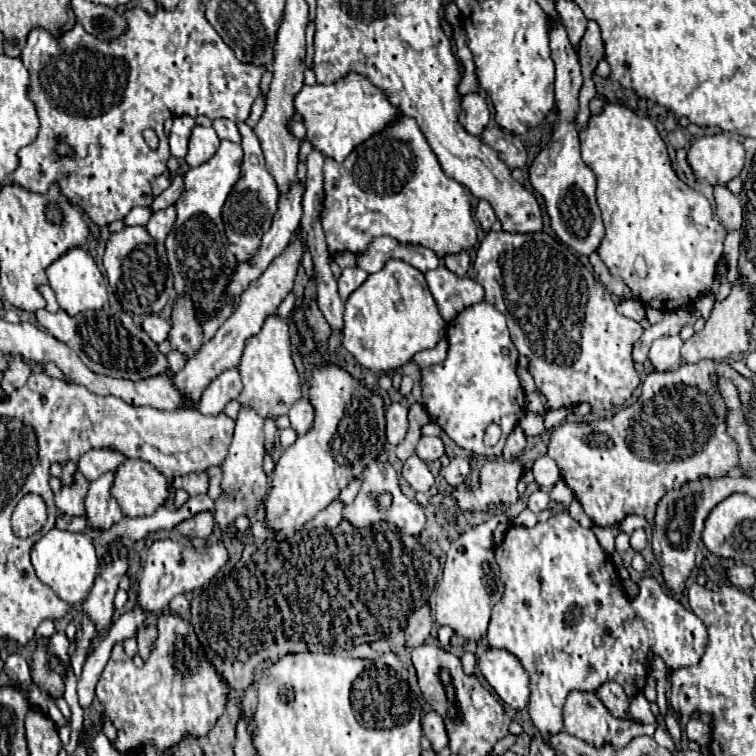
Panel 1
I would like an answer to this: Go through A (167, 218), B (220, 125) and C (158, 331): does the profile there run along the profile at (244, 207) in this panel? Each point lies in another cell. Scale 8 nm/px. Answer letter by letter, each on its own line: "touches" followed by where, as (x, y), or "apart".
A: apart
B: touches (239, 132)
C: apart

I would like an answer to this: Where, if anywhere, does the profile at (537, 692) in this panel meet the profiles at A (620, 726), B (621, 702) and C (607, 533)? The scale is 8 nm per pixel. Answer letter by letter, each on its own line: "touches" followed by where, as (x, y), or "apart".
A: touches (565, 703)
B: touches (619, 684)
C: touches (599, 543)

